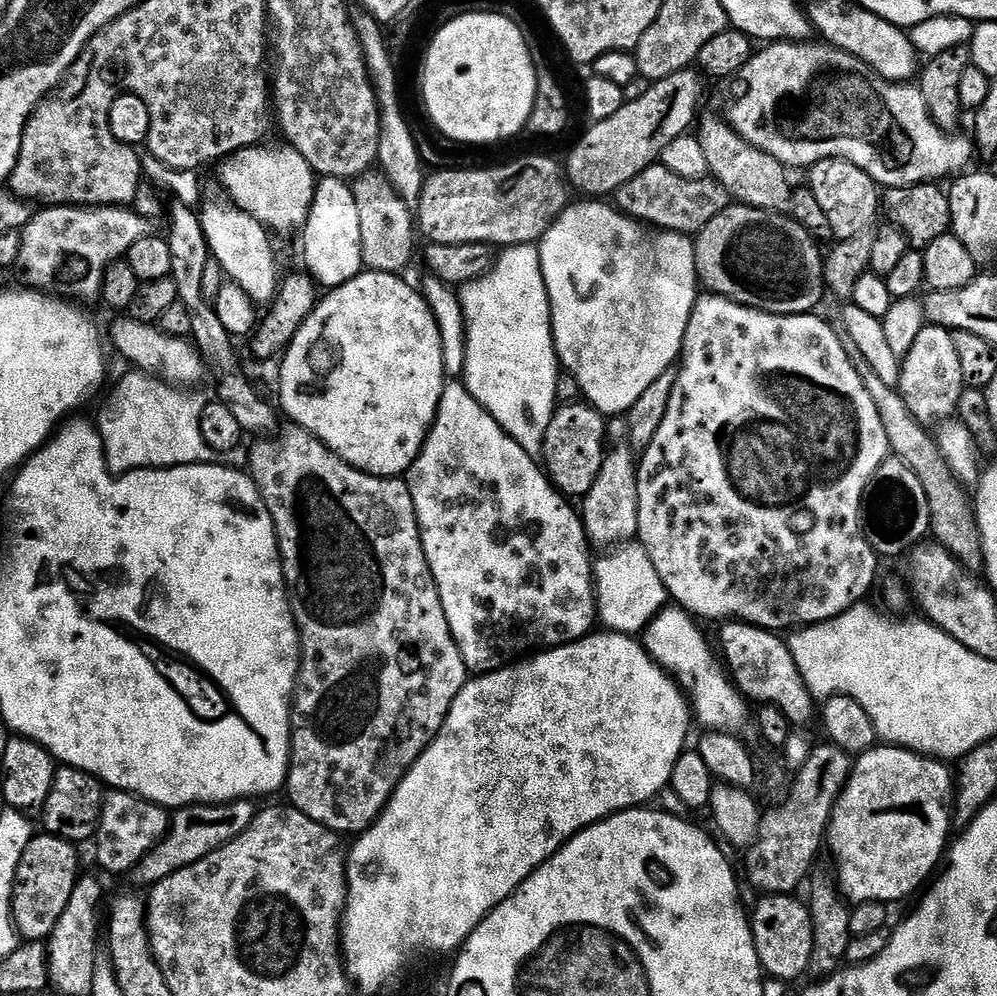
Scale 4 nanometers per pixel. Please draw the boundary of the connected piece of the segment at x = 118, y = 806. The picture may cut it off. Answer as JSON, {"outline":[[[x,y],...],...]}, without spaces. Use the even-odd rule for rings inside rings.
{"outline":[[[112,790],[105,795],[100,808],[100,819],[95,825],[96,858],[104,868],[112,872],[124,872],[136,865],[151,852],[152,847],[168,831],[170,812],[154,800],[145,800],[135,792]]]}

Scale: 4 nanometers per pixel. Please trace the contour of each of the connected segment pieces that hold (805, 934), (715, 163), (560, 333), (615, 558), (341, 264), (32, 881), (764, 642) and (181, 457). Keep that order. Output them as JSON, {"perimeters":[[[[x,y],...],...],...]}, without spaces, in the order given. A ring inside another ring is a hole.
{"perimeters":[[[[774,892],[771,894],[761,895],[760,901],[756,904],[756,909],[751,909],[750,912],[750,923],[752,926],[752,937],[754,938],[754,946],[758,950],[758,958],[760,959],[760,967],[769,977],[777,976],[780,980],[796,980],[805,971],[809,971],[812,962],[812,947],[814,946],[814,934],[812,933],[812,919],[808,913],[808,905],[803,899],[799,900],[799,895],[789,894],[786,892]]],[[[708,116],[703,120],[704,117],[698,124],[698,137],[708,162],[708,171],[724,185],[728,194],[758,208],[784,210],[787,204],[789,207],[793,203],[794,184],[788,181],[789,169],[785,165],[744,140],[727,119]]],[[[596,198],[585,199],[585,204],[569,203],[560,216],[544,231],[538,241],[540,261],[542,262],[542,278],[548,287],[548,301],[552,311],[552,337],[556,343],[556,355],[563,367],[576,375],[576,384],[584,391],[587,403],[597,408],[605,417],[611,418],[621,412],[627,413],[642,398],[646,389],[658,377],[667,373],[677,363],[681,348],[684,347],[686,326],[690,322],[690,314],[696,305],[698,295],[698,277],[696,274],[696,245],[691,235],[669,230],[653,230],[641,221],[625,215],[619,208]],[[588,268],[596,268],[596,276],[586,276]]],[[[620,542],[613,548],[616,549],[601,560],[599,557],[594,566],[598,620],[605,629],[625,634],[640,634],[651,624],[653,616],[665,607],[664,580],[658,574],[652,559],[648,557],[648,551],[643,544]]],[[[324,176],[317,181],[314,202],[311,204],[310,214],[301,231],[304,262],[310,270],[309,275],[325,289],[331,290],[346,281],[359,276],[364,268],[364,255],[362,254],[362,237],[359,211],[353,187],[339,176]]],[[[60,834],[43,835],[34,835],[26,846],[13,882],[12,917],[19,935],[25,941],[41,941],[52,935],[58,918],[62,916],[62,910],[66,910],[66,902],[70,902],[70,894],[74,894],[74,886],[82,872],[80,856],[70,841],[63,840],[65,837]]],[[[739,618],[721,623],[719,628],[719,647],[722,649],[723,659],[730,669],[733,681],[742,686],[745,697],[753,701],[756,699],[756,702],[776,704],[786,714],[786,718],[793,722],[811,718],[814,697],[800,676],[792,651],[783,639],[779,640],[776,637],[779,635],[773,629],[763,628],[759,624],[749,624],[748,621]]],[[[130,370],[118,382],[104,418],[96,422],[103,442],[107,471],[113,475],[139,467],[163,467],[178,463],[201,463],[210,449],[202,438],[200,416],[203,399],[188,395],[173,383],[143,370]]]]}

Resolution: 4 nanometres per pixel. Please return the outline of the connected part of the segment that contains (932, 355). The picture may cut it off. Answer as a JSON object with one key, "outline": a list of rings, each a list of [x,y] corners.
{"outline":[[[925,323],[910,350],[900,360],[899,393],[914,413],[924,417],[932,416],[943,408],[955,409],[965,389],[966,381],[952,332],[943,324]]]}

